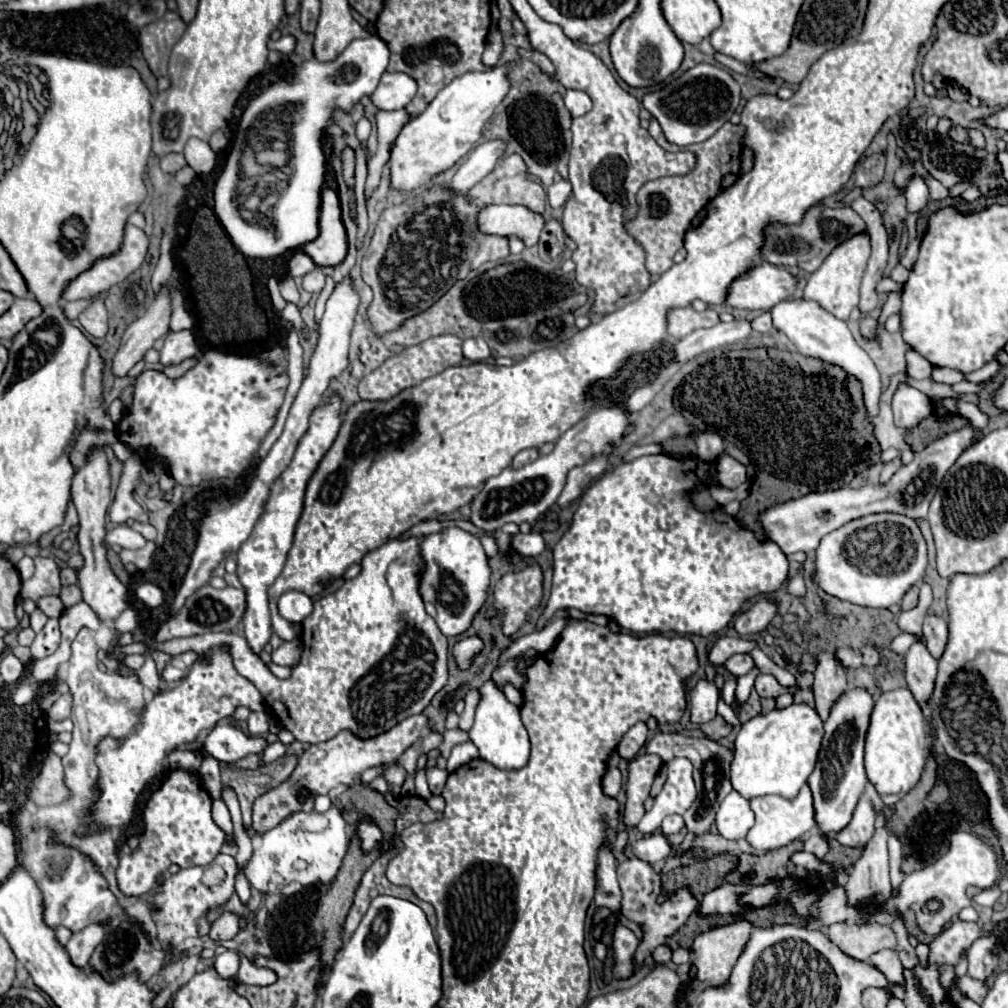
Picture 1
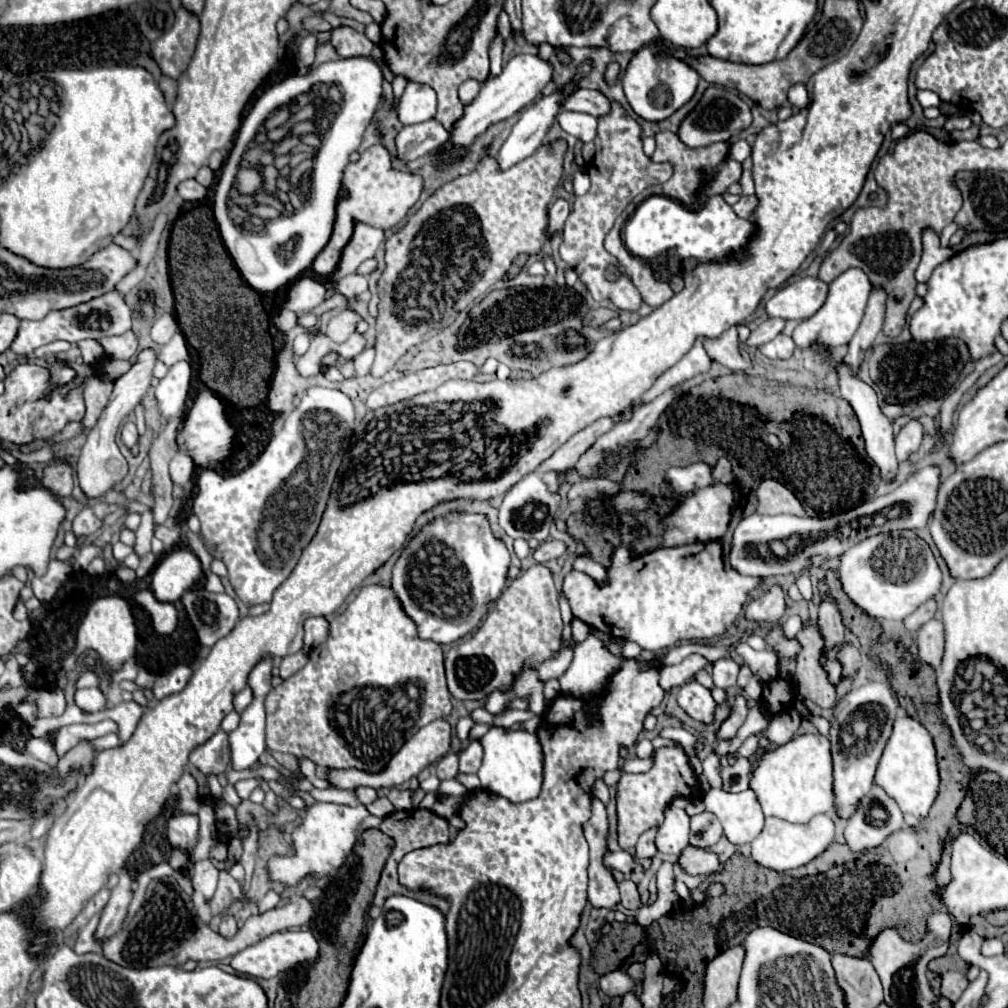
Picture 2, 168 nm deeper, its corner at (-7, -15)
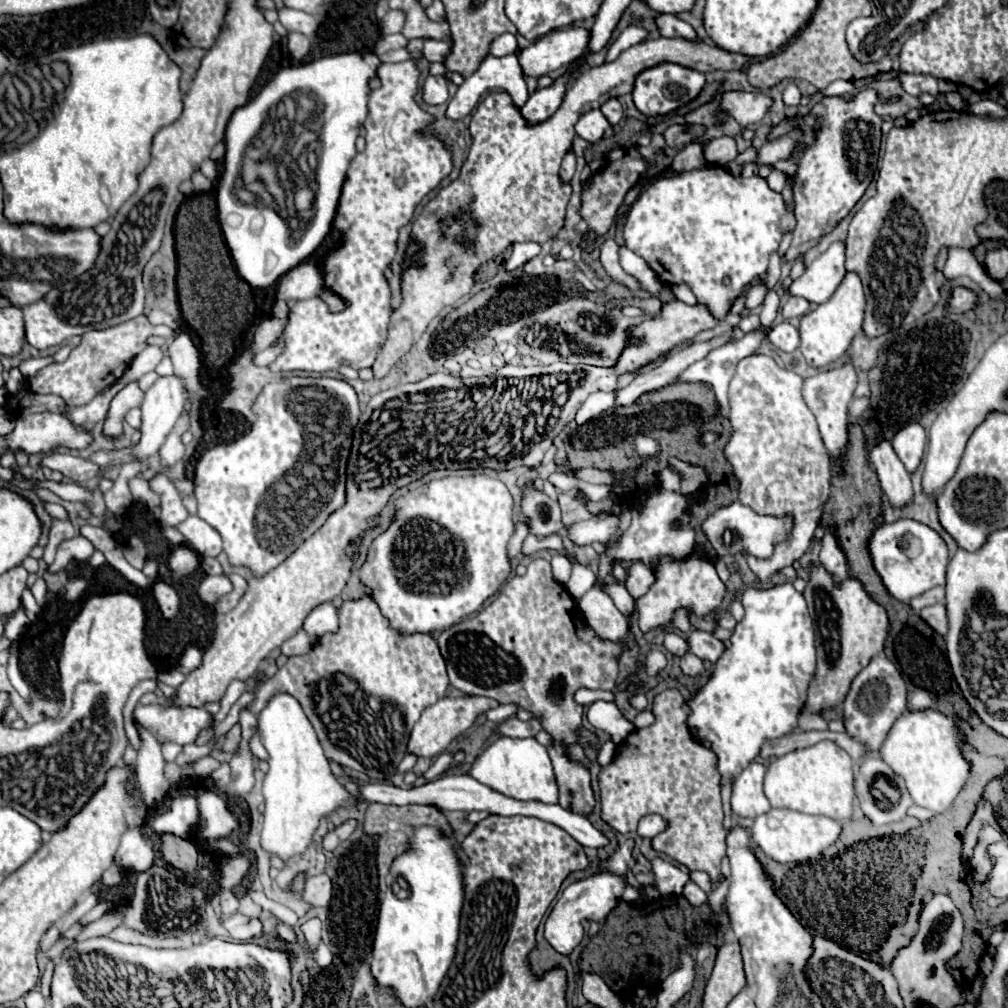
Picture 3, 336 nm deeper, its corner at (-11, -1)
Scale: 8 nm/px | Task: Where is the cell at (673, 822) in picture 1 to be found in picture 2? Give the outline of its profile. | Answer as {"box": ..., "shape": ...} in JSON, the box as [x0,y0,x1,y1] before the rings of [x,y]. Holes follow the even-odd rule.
{"box":[656,797,690,855],"shape":[[[678,797],[670,803],[670,807],[664,813],[664,823],[660,825],[656,847],[660,853],[678,855],[686,845],[690,837],[690,817],[684,811],[684,799]]]}

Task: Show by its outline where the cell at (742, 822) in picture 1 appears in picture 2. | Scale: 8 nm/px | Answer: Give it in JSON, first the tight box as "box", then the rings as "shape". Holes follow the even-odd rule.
{"box":[704,785,764,845],"shape":[[[714,785],[704,805],[722,821],[724,835],[734,845],[752,843],[764,827],[764,815],[752,789],[728,795]]]}

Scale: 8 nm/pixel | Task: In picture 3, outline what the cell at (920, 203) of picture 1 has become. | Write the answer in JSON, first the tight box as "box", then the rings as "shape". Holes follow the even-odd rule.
{"box":[944,249,1004,297],"shape":[[[950,249],[948,251],[948,259],[946,259],[946,265],[944,265],[944,275],[952,283],[958,283],[960,279],[970,277],[990,297],[1000,297],[1004,293],[1000,283],[990,279],[986,275],[986,271],[980,267],[980,263],[976,261],[976,257],[972,253],[964,253],[964,249]]]}

